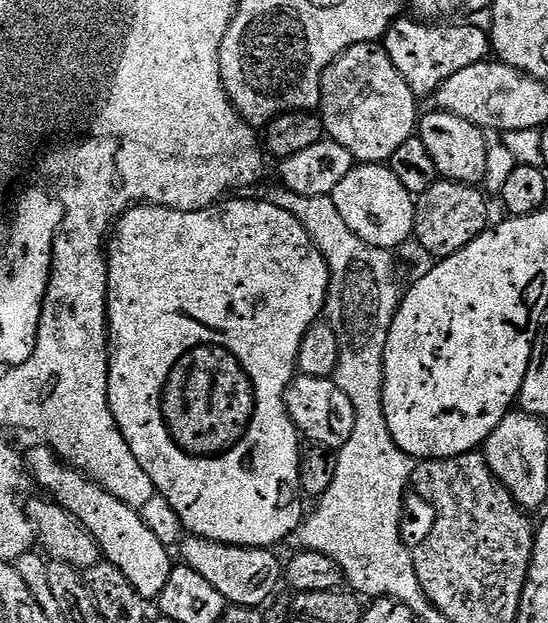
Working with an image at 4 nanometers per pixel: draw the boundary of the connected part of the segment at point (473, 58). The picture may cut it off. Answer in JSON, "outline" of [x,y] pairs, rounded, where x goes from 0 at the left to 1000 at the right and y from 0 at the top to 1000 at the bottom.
{"outline":[[[728,30],[710,43],[697,75],[730,127],[763,159],[790,154],[825,120],[892,93],[896,61],[885,48],[881,51],[854,40],[810,43],[818,40],[779,40],[761,32],[741,32]]]}

